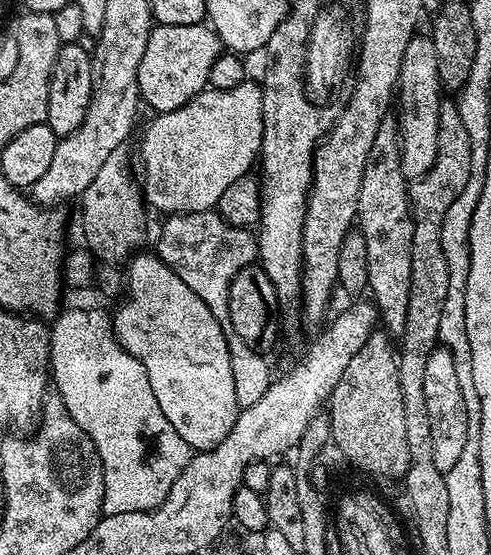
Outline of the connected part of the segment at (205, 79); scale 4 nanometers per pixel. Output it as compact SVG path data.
M157 25L147 41L143 61L139 61L139 89L144 106L154 107L154 112L174 111L191 101L209 87L211 65L223 53L223 44L212 26Z

